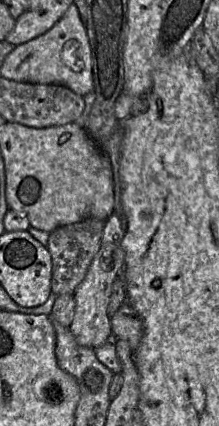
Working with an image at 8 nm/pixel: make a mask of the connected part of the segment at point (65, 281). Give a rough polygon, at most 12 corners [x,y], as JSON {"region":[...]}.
{"region":[[106,220],[49,235],[52,292],[74,294],[100,249]]}

